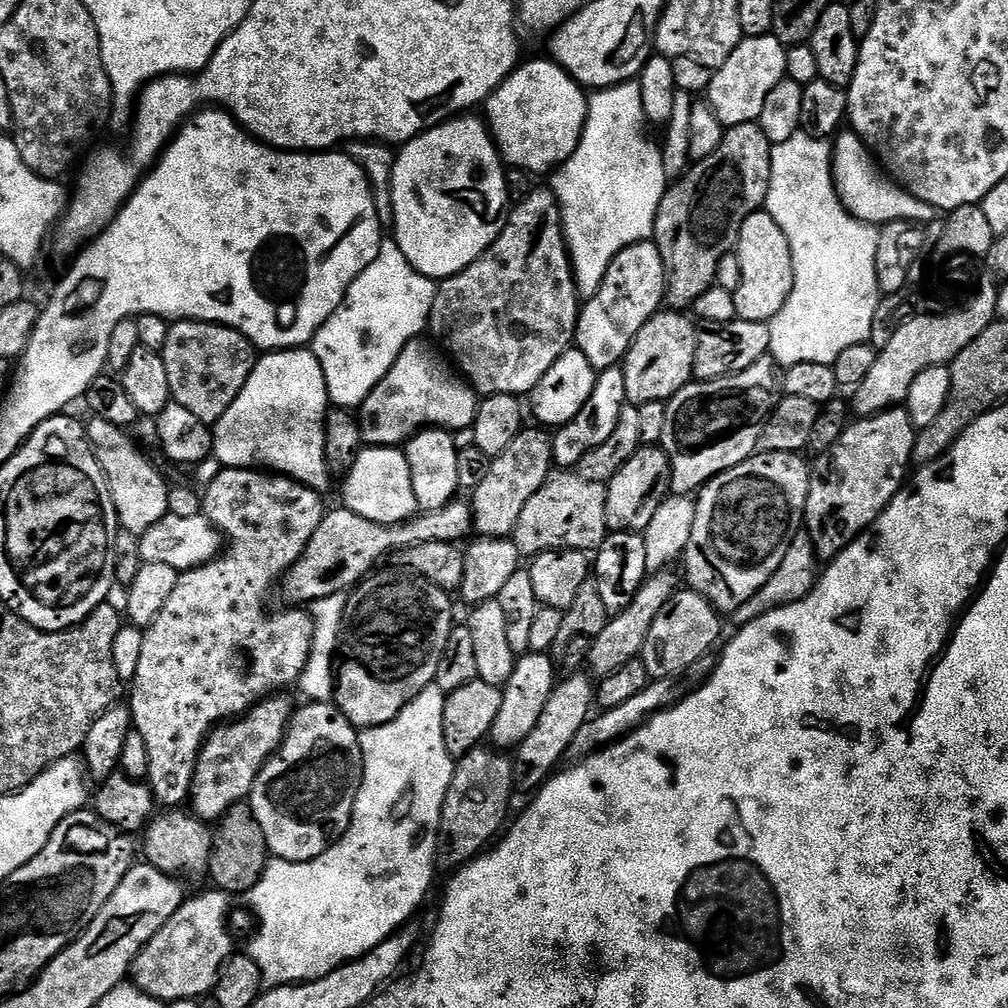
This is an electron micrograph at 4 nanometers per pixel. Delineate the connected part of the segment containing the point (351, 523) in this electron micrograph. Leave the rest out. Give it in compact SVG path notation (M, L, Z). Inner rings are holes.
M460 498L453 499L452 503L442 506L433 512L424 512L412 517L411 520L397 526L395 524L379 524L370 522L358 514L354 514L347 506L340 506L337 512L329 511L324 517L324 521L314 530L310 542L306 546L304 553L294 562L294 566L289 568L282 577L282 588L284 584L284 596L292 606L311 606L318 599L324 599L328 595L347 593L355 589L369 575L368 572L383 556L391 557L393 553L400 552L404 548L418 546L419 543L448 543L455 545L460 542L467 532L473 531L472 510L467 503L464 504Z

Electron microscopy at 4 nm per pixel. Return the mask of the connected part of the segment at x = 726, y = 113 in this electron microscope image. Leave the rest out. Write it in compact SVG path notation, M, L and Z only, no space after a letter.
M773 34L745 37L729 54L722 67L713 73L706 93L707 101L715 106L715 115L723 127L755 123L765 106L766 95L787 77L787 71L787 47L777 37Z

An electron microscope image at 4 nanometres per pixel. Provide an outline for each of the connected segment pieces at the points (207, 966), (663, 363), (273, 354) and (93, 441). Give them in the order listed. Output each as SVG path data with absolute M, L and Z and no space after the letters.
M211 891L177 907L171 920L163 921L156 928L154 938L137 954L130 976L136 979L135 987L144 995L161 1002L196 1000L207 997L215 989L216 978L234 949L228 933L230 916L224 913L224 892Z
M661 310L639 325L640 333L637 336L635 333L622 361L626 378L624 391L633 405L645 406L644 404L652 404L655 400L667 402L693 379L698 328L684 316L687 315L676 310Z
M307 347L268 350L257 359L246 386L212 432L212 452L225 468L271 470L319 489L330 480L324 458L328 383L315 351Z
M97 418L97 420L87 421L86 431L96 461L100 463L100 469L104 471L104 476L108 479L108 492L112 496L112 506L119 527L121 529L124 527L123 531L133 537L142 537L145 532L154 527L160 519L168 514L169 481L164 481L163 474L136 449L135 442L124 433L127 431L121 425L112 424L103 418Z

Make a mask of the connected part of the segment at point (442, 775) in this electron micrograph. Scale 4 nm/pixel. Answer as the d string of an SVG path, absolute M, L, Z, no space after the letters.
M429 686L424 688L422 691L416 695L413 700L406 705L399 714L391 720L388 724L381 724L379 728L370 728L359 733L360 738L360 754L364 757L364 774L360 778L360 791L356 794L356 805L354 806L354 810L352 811L352 825L346 829L343 836L340 837L339 840L336 841L335 844L332 844L327 848L324 853L318 858L314 858L313 860L307 860L306 862L290 862L289 860L282 860L279 858L269 859L268 865L264 867L264 873L262 874L262 878L258 883L253 886L252 891L250 893L250 899L252 899L252 908L256 911L256 916L260 919L260 933L256 936L256 941L253 942L252 948L256 951L254 954L254 961L257 967L259 968L259 974L269 985L275 986L278 984L303 984L306 980L317 980L318 978L322 978L326 974L330 974L334 971L338 966L342 966L343 964L349 964L351 960L357 960L358 958L362 958L367 952L373 952L375 948L383 942L383 940L387 940L390 936L395 936L397 932L401 931L405 927L404 924L408 919L411 918L412 915L416 912L416 907L419 906L420 903L424 900L424 895L428 892L428 887L432 884L432 864L434 868L434 861L438 856L438 833L440 831L440 815L442 814L442 810L444 809L444 799L446 798L446 794L448 793L448 788L452 784L452 775L456 772L456 764L454 763L454 758L448 751L446 750L446 742L444 741L444 701L446 699L446 693L442 690L438 690L435 686Z

